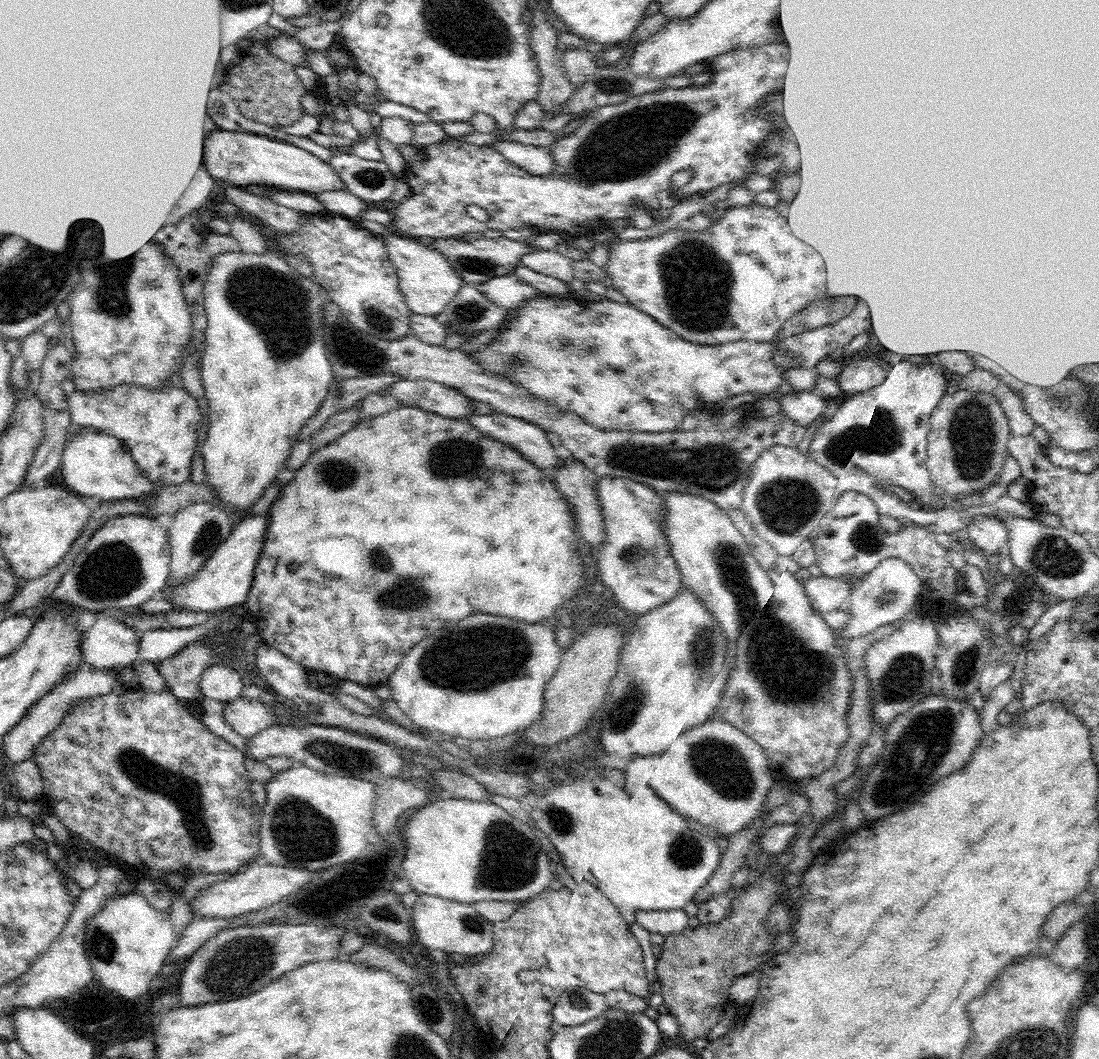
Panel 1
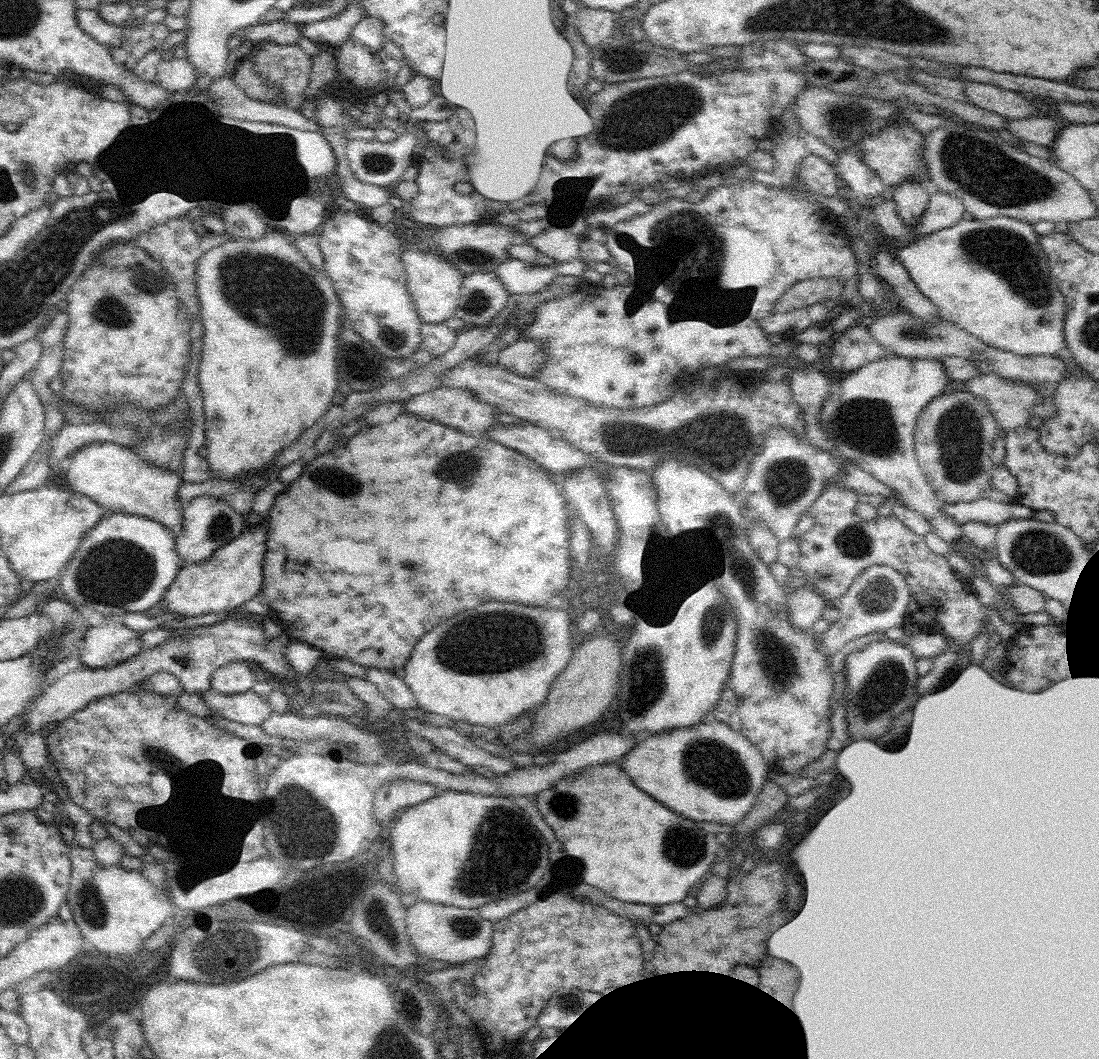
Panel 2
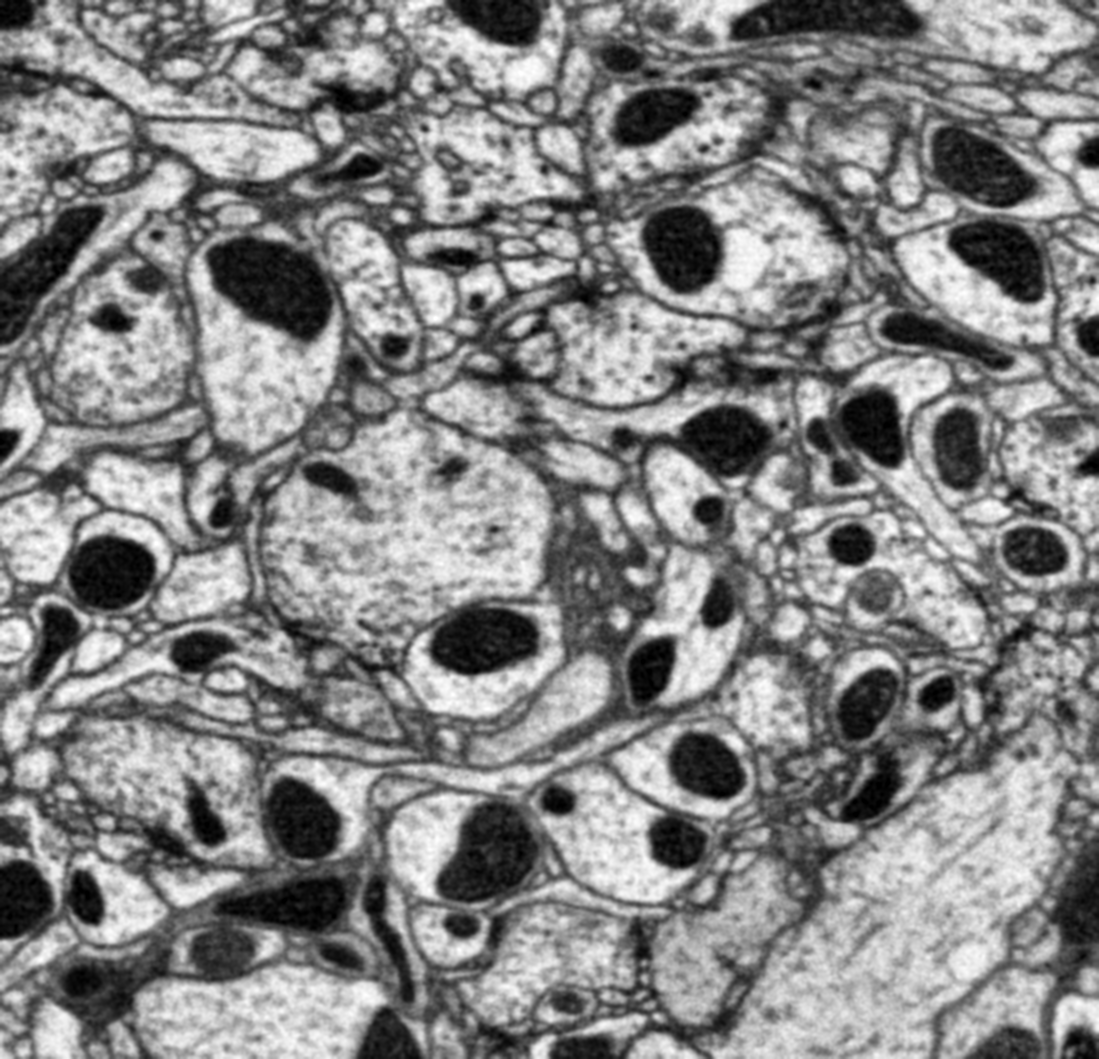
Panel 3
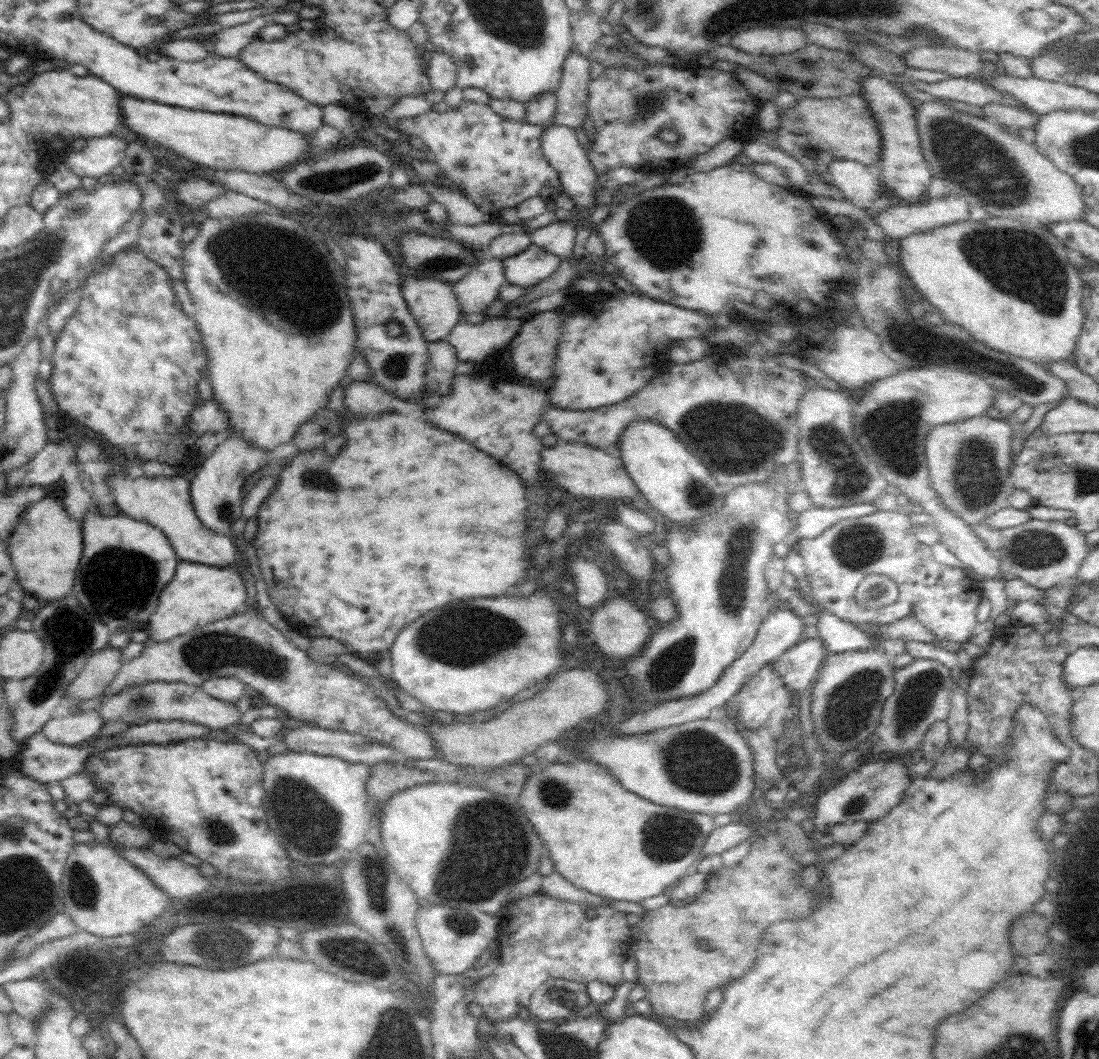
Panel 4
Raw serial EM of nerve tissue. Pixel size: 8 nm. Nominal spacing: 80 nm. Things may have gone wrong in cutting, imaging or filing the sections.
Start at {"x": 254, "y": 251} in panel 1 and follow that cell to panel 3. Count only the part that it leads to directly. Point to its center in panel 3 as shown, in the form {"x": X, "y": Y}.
{"x": 241, "y": 215}

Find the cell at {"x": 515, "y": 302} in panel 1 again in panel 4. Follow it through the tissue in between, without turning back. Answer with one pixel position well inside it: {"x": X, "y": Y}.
{"x": 533, "y": 266}

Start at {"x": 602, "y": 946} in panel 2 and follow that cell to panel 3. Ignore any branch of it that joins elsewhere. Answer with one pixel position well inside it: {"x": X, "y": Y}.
{"x": 547, "y": 945}

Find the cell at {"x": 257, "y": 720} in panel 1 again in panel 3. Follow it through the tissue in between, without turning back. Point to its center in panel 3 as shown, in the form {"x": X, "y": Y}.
{"x": 161, "y": 690}

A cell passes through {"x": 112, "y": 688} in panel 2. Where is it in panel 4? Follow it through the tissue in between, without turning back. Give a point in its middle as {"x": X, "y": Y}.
{"x": 244, "y": 644}

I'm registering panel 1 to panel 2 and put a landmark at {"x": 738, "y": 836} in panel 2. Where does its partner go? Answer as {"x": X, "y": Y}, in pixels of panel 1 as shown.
{"x": 735, "y": 839}

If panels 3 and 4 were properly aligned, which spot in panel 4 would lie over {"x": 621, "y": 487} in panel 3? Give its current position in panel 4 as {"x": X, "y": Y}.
{"x": 614, "y": 486}

